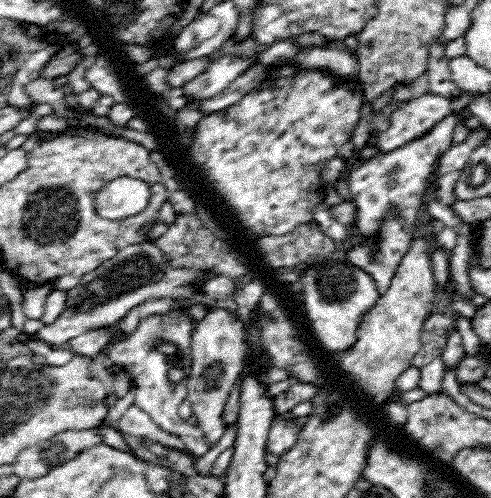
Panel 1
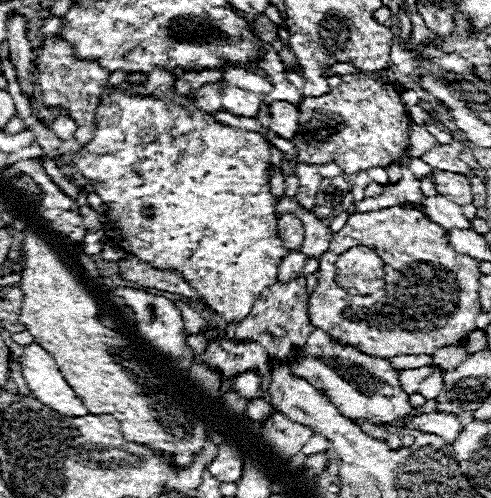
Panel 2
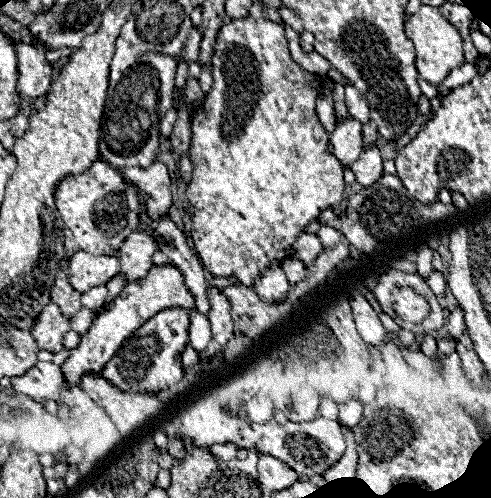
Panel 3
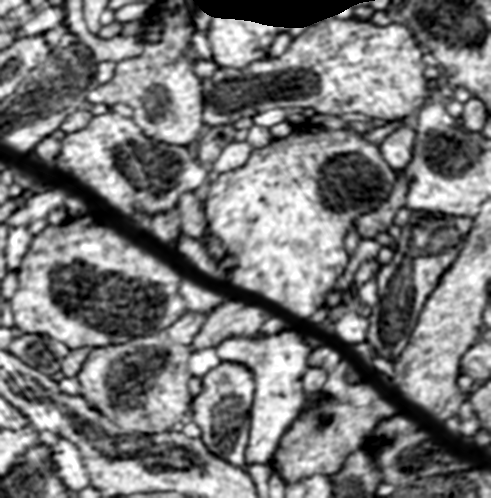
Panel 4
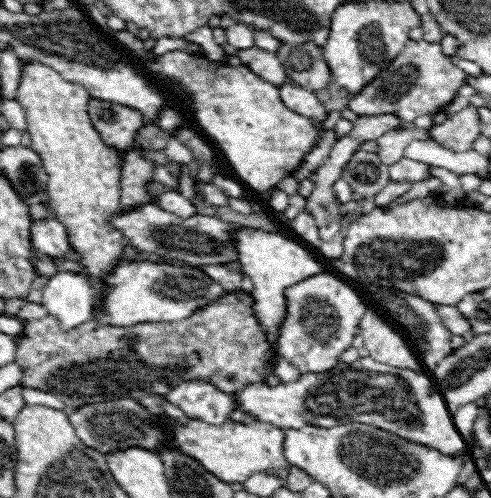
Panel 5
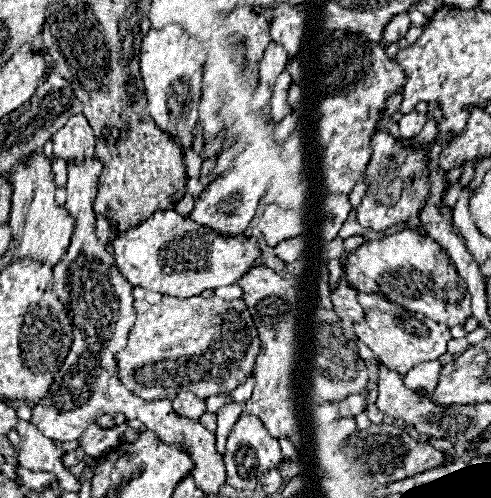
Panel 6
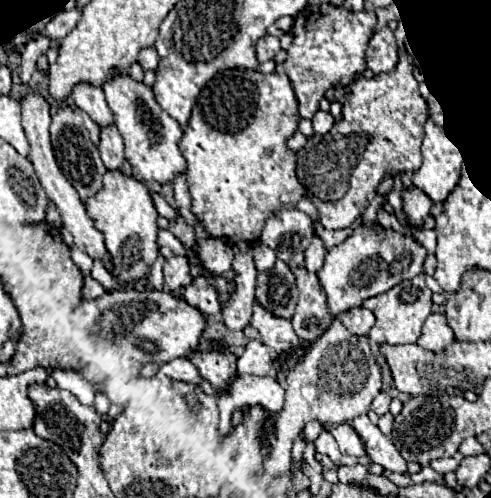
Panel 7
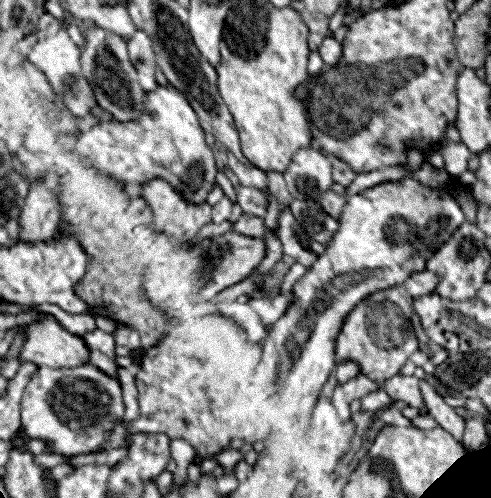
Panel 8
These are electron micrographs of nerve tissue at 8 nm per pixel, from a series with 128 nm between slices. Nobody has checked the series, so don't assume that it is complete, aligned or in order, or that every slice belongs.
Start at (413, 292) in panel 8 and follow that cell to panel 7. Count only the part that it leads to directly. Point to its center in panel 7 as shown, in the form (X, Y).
(358, 323)

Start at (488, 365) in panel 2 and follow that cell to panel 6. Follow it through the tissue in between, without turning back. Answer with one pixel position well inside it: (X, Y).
(87, 389)

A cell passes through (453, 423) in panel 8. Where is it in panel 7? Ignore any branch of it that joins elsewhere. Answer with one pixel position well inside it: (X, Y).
(380, 449)

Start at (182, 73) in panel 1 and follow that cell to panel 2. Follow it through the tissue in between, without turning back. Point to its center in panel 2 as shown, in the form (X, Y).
(240, 77)

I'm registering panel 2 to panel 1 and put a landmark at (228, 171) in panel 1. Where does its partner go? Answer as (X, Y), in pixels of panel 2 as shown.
(204, 190)

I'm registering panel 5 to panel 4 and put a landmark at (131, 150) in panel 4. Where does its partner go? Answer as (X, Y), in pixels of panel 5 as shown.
(395, 78)

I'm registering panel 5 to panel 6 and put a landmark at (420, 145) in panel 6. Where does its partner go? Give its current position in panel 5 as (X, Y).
(251, 24)

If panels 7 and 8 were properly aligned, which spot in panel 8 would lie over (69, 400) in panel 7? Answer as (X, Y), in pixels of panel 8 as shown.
(104, 338)

